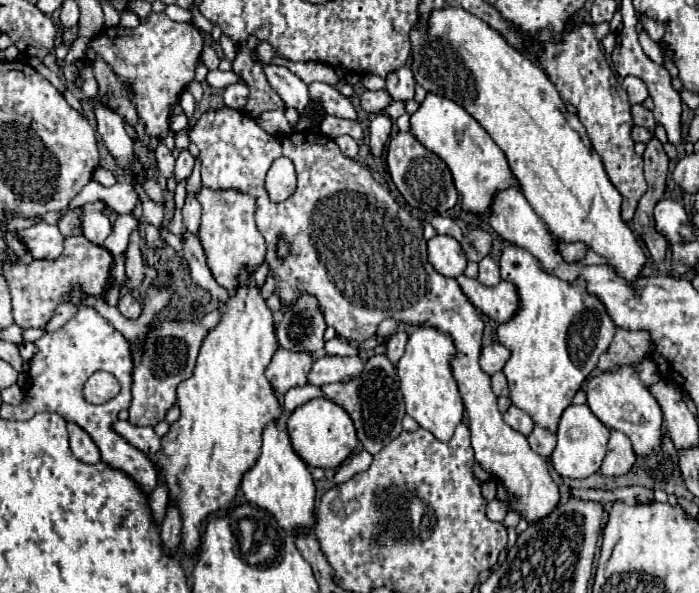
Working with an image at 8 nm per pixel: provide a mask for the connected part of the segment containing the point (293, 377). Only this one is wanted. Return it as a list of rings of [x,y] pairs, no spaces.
[[[278,349],[266,369],[266,379],[278,395],[284,395],[292,387],[308,385],[310,369],[312,357],[308,357],[308,353],[288,353],[286,349]]]

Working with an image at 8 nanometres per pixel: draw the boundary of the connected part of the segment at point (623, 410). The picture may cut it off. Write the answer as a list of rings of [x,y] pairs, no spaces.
[[[620,365],[614,371],[604,371],[592,377],[586,385],[586,399],[586,405],[608,429],[618,429],[630,437],[636,455],[652,453],[652,449],[660,445],[662,411],[656,397],[640,381],[636,365]]]

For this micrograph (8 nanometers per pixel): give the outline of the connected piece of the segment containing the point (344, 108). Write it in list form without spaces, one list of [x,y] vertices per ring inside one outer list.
[[[310,83],[310,97],[322,105],[326,115],[342,117],[342,119],[356,119],[356,111],[352,103],[332,85],[328,83]]]

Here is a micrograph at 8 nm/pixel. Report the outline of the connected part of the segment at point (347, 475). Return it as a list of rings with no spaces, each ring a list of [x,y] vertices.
[[[360,451],[358,455],[354,455],[352,459],[348,459],[348,461],[338,469],[338,473],[334,475],[334,481],[336,481],[338,485],[340,485],[340,483],[346,483],[346,481],[350,481],[356,473],[366,471],[366,469],[370,467],[370,463],[372,463],[372,455],[366,453],[366,451]]]

